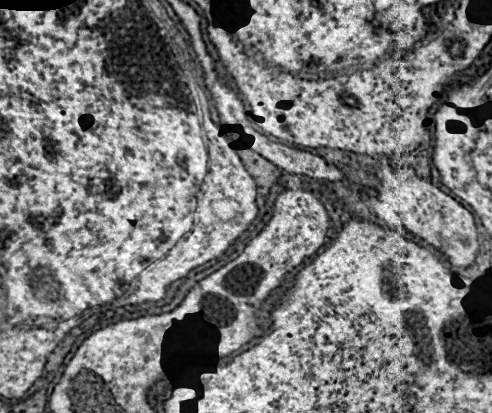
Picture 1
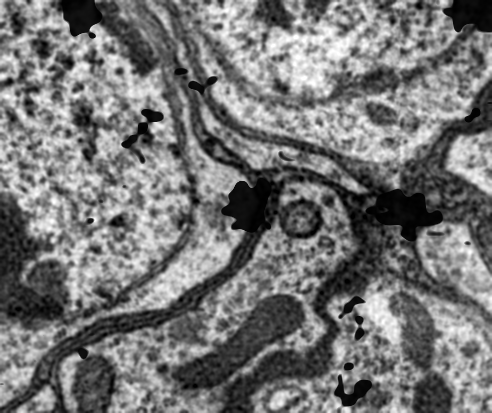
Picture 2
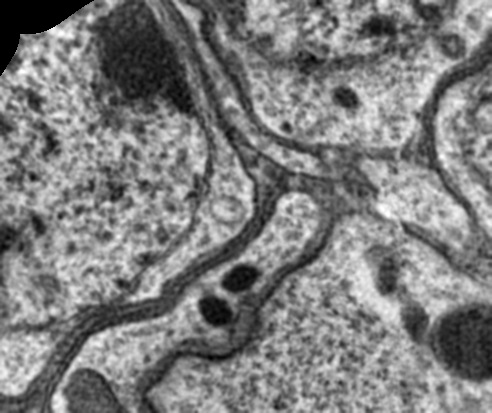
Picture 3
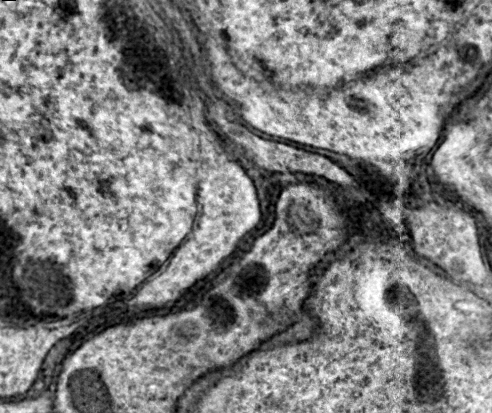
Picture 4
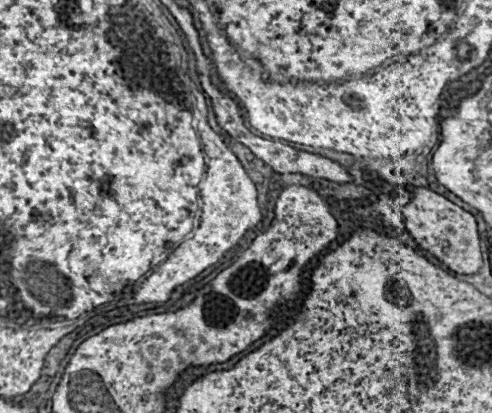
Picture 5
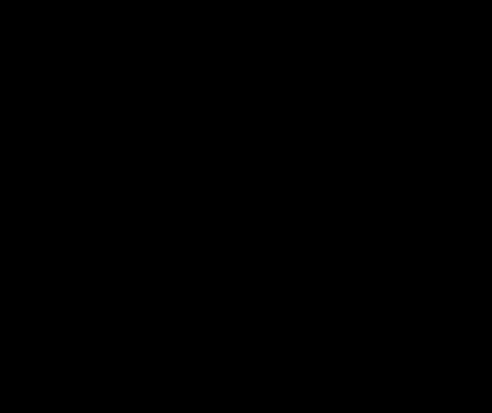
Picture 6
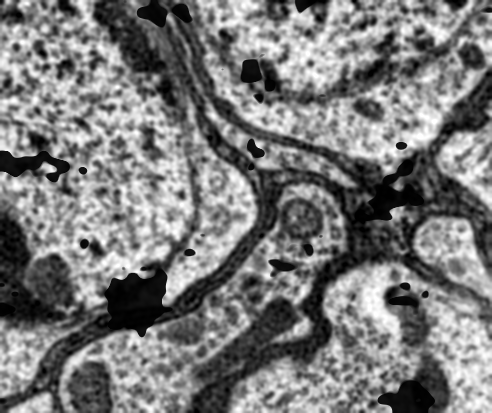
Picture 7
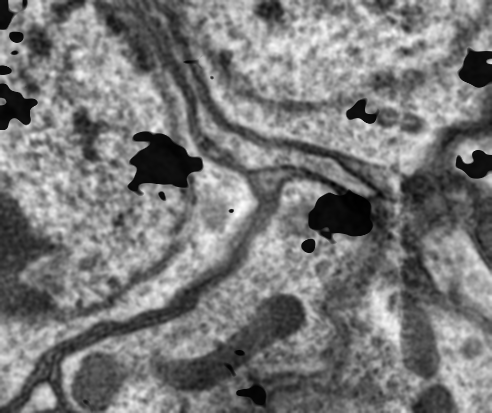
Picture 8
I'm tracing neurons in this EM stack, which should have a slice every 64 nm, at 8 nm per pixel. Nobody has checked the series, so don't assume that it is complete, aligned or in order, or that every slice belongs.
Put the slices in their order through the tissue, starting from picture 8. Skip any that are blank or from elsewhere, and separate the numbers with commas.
8, 2, 7, 4, 5, 1, 3

